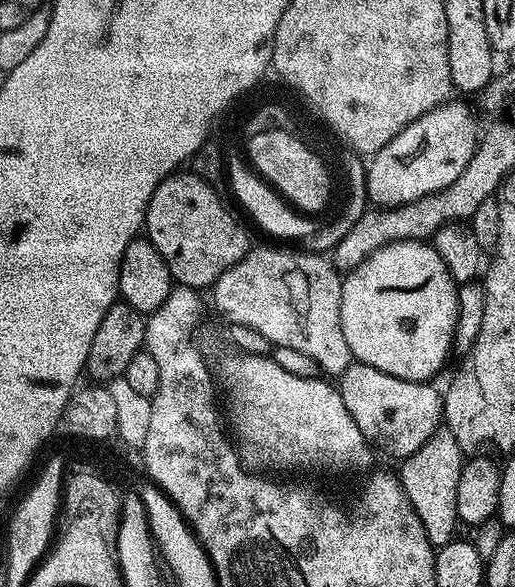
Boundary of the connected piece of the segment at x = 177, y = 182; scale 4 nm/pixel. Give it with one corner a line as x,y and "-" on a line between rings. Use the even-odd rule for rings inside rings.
173,173
154,189
148,202
143,230
162,253
173,280
182,287
208,289
230,265
250,250
244,227
224,208
222,195
193,173

